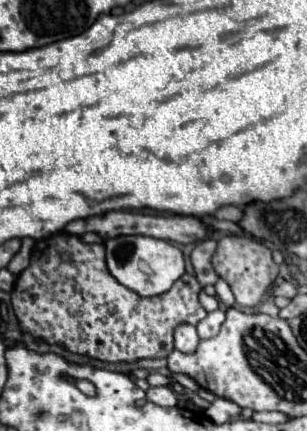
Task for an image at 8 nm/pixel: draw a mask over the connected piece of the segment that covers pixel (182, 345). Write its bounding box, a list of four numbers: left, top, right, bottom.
[173,322,199,352]

